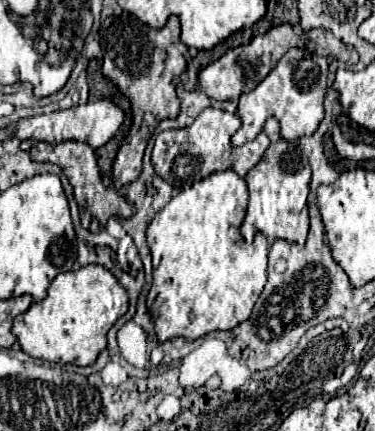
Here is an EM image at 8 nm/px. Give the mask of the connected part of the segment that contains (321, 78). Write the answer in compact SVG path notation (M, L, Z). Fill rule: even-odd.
M289 48L269 76L251 92L241 94L237 114L241 118L241 128L233 134L231 142L235 146L253 140L269 116L275 116L281 124L281 136L285 140L297 140L301 136L311 136L325 116L323 98L327 90L327 58L307 52L305 48Z

